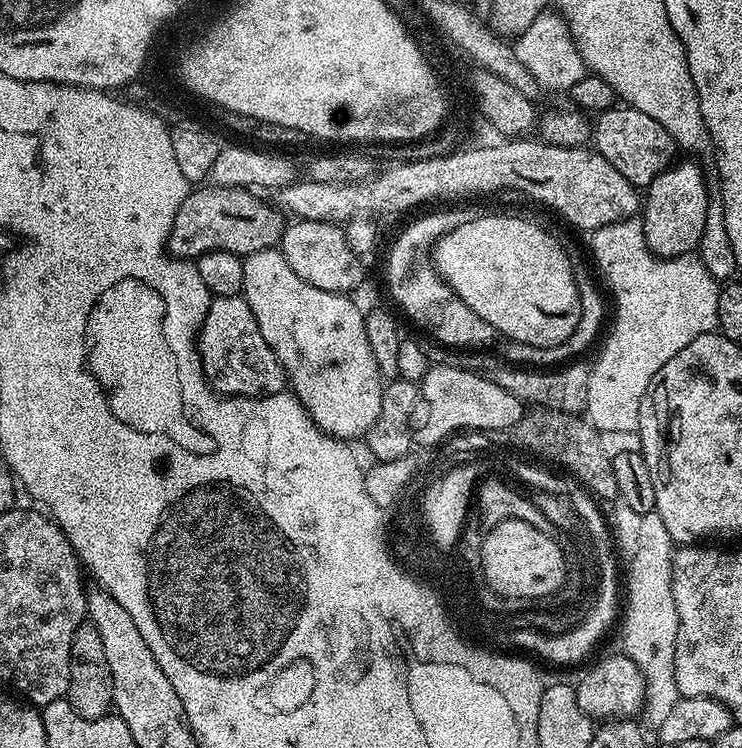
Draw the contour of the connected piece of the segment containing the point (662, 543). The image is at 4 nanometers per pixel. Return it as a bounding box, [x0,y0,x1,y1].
[618,512,682,730]

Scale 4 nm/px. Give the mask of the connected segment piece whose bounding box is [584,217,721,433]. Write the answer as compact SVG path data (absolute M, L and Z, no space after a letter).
M637 217L602 226L591 233L589 240L592 256L614 300L614 320L596 362L591 365L584 412L587 421L599 433L634 432L639 427L641 399L648 392L654 374L683 347L719 327L718 294L721 287L702 265L697 253L672 257L653 255L646 246L643 223Z

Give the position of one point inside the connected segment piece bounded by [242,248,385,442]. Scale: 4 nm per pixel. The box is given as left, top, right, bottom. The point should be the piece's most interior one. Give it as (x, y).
(319, 337)

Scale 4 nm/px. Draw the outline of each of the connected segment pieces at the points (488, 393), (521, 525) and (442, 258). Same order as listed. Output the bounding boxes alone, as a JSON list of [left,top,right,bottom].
[[418,362,521,434],[478,520,567,596],[430,214,582,348]]

